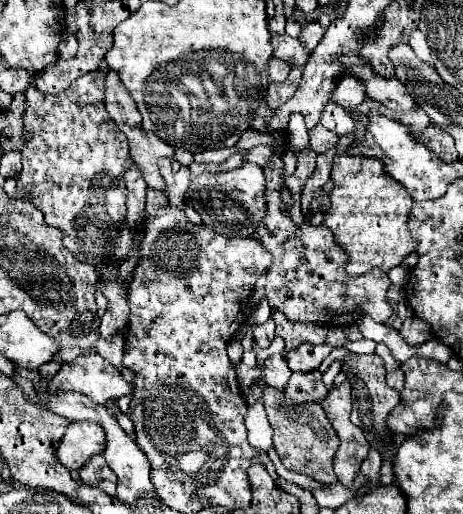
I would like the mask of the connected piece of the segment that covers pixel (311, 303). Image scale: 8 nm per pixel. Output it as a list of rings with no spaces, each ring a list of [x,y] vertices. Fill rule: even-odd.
[[[266,102],[260,104],[260,108],[256,110],[256,116],[252,120],[252,128],[260,134],[270,134],[276,144],[274,144],[274,154],[268,160],[268,164],[264,166],[264,176],[266,176],[266,216],[262,218],[262,224],[256,228],[256,240],[272,254],[272,264],[266,270],[266,298],[270,302],[272,308],[278,308],[286,314],[286,318],[290,320],[302,320],[302,322],[320,322],[324,326],[334,326],[334,328],[346,328],[354,322],[358,322],[362,316],[370,316],[374,322],[386,322],[392,314],[394,308],[388,302],[386,290],[390,288],[390,278],[382,268],[372,268],[372,272],[364,274],[364,276],[350,276],[346,272],[346,264],[350,262],[348,252],[334,240],[330,228],[326,228],[326,224],[320,226],[312,226],[308,224],[308,218],[302,216],[302,224],[296,224],[290,218],[290,200],[292,194],[288,190],[284,182],[284,154],[286,154],[286,130],[280,132],[268,132],[268,124],[270,118],[274,116],[274,110],[270,106],[266,106]]]

